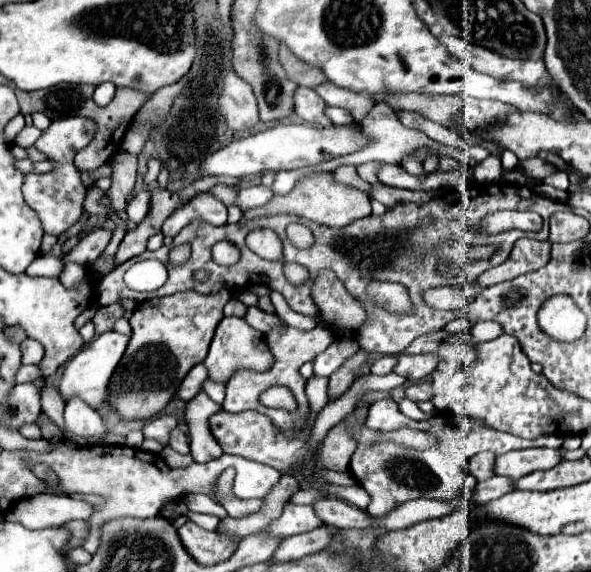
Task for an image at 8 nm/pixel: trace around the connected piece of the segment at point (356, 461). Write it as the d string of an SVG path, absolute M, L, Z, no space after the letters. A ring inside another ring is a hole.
M391 399L377 401L373 407L369 407L367 415L367 429L371 431L397 431L401 427L409 429L423 429L425 433L431 433L433 437L439 437L437 449L425 449L425 451L415 451L415 449L405 449L395 443L371 443L371 445L359 445L351 457L351 473L357 477L357 481L363 485L363 489L369 493L371 503L367 511L371 515L385 515L393 507L417 499L417 497L429 497L429 499L455 499L463 493L463 483L465 483L465 463L481 453L481 451L493 451L497 455L507 453L511 449L525 449L525 447L551 447L559 449L563 445L563 439L559 435L543 435L533 441L525 441L519 437L511 435L499 435L499 431L487 429L481 423L463 417L457 423L449 423L445 417L437 415L429 421L413 421L405 417L397 403Z

